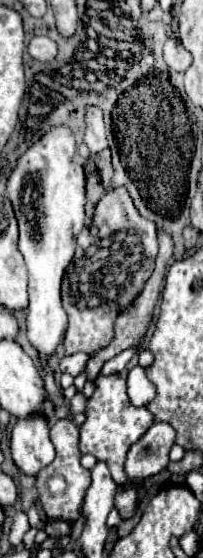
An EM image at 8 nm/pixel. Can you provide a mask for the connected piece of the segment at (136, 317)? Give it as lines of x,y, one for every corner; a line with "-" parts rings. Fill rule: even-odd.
160,233
160,235
158,235
158,247
160,247
160,249
158,249
158,257
156,257
156,267
154,267
150,279
146,281
140,297
134,301
134,305
132,305
122,317
118,317
118,319
114,321
114,339
110,341
110,345
108,345
106,349
98,351
98,353
88,361
88,367
86,367
88,381
94,381
94,379
96,379
96,375
100,373
102,365
104,365
108,359
112,359
112,357
118,355
118,353
122,353
122,351
128,349
128,347
142,345
142,341
144,341
144,337
146,337
146,331
148,331
148,327
150,327
152,315
154,315
154,305
156,305
156,301
158,301
160,287
162,287
162,283
164,283
164,275
166,275
166,269
168,269
168,259
172,257
172,251
174,251
174,241
172,241
172,237
166,235
166,233

